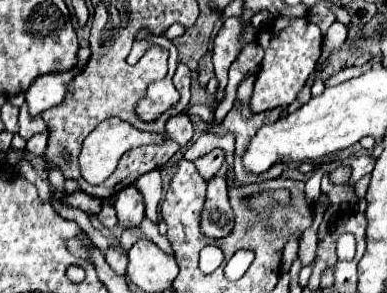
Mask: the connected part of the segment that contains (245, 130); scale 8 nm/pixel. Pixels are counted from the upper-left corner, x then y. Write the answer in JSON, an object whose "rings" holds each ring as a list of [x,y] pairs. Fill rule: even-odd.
{"rings":[[[247,74],[239,88],[237,88],[237,98],[235,98],[235,106],[233,110],[225,116],[225,120],[219,124],[219,126],[211,126],[209,132],[215,132],[215,134],[225,134],[225,132],[233,132],[237,142],[237,150],[235,150],[235,178],[237,185],[253,184],[261,180],[269,180],[269,178],[279,178],[283,174],[283,164],[275,164],[271,170],[267,170],[267,174],[245,174],[243,170],[243,164],[241,164],[241,156],[243,156],[243,150],[247,148],[247,142],[255,136],[255,132],[265,124],[265,122],[273,123],[279,119],[280,114],[283,111],[282,107],[269,110],[269,112],[261,112],[261,114],[255,114],[251,112],[251,106],[249,106],[249,100],[251,100],[251,88],[255,84],[255,74]]]}

